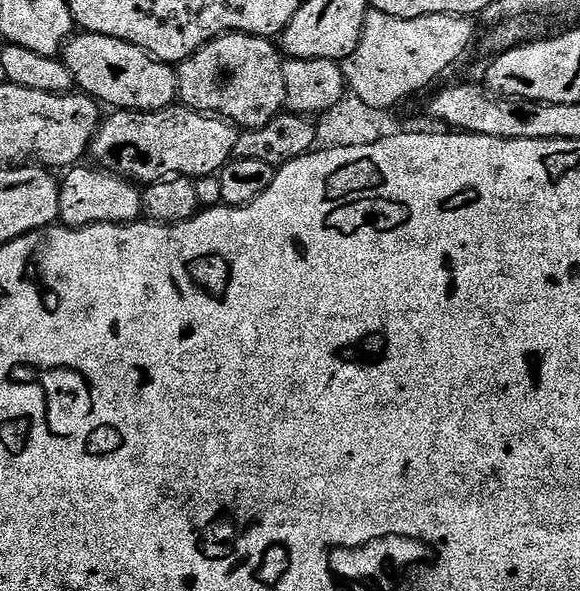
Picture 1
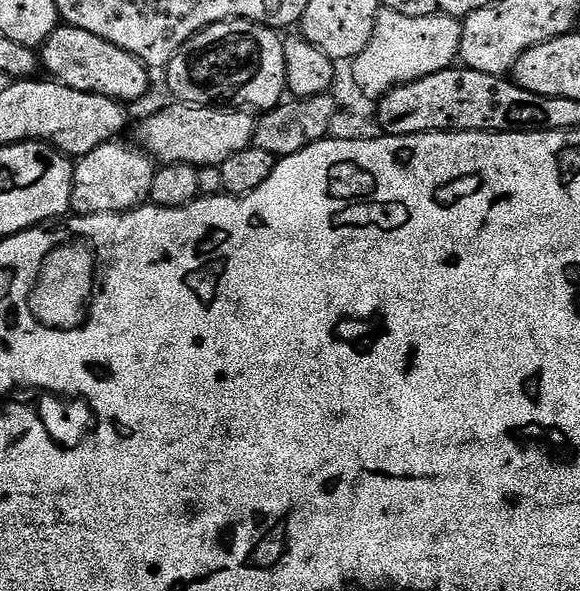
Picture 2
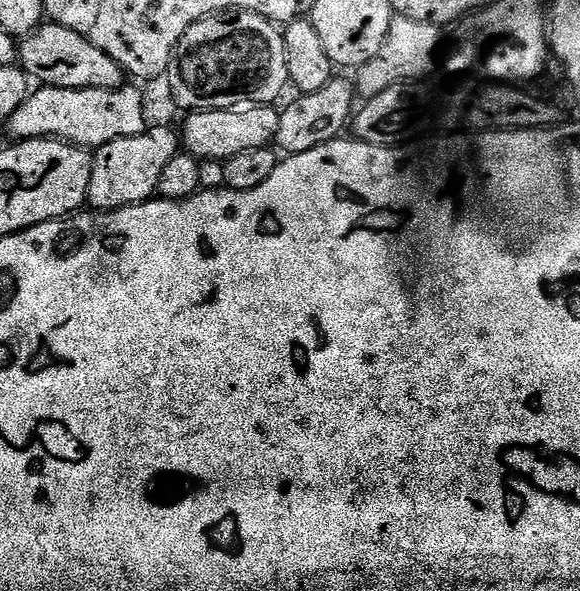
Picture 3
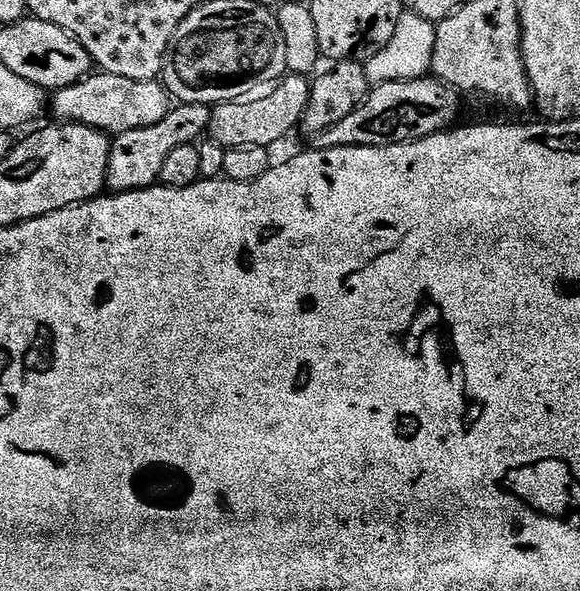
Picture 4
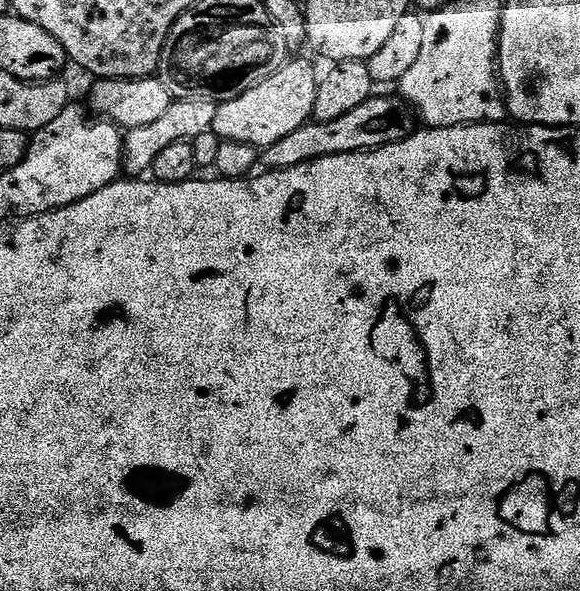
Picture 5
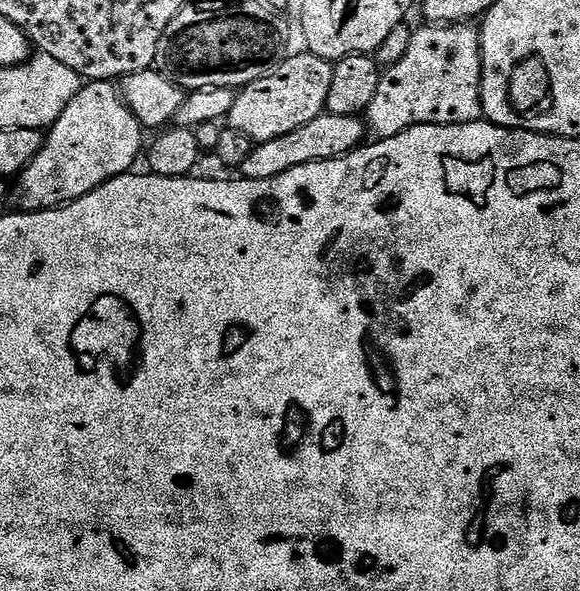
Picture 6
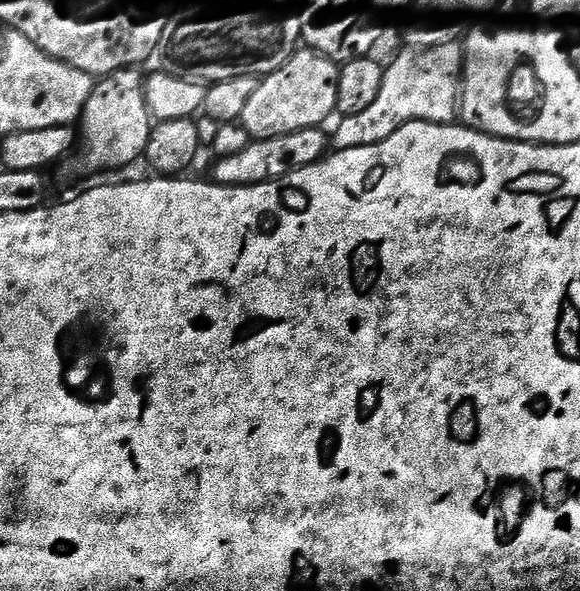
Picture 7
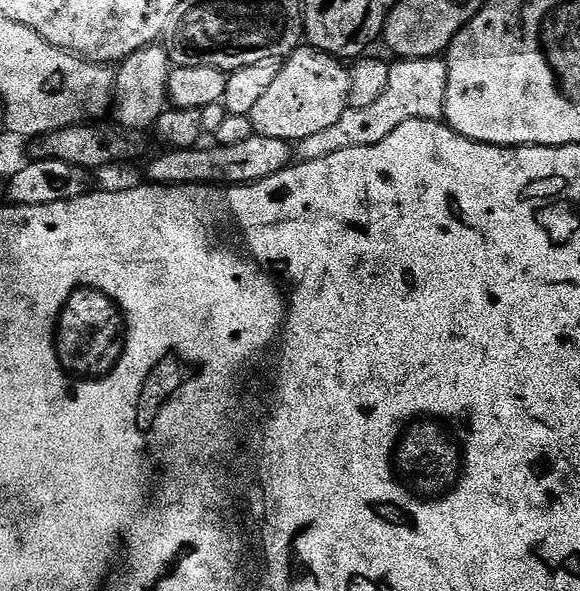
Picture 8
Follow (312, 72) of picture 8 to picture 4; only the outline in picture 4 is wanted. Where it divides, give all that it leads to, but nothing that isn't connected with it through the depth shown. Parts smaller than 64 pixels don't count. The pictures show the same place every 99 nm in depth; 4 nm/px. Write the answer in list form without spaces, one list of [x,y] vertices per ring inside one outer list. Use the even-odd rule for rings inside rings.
[[[288,74],[283,77],[282,82],[255,98],[232,100],[228,104],[215,105],[212,108],[210,123],[211,139],[226,149],[242,146],[262,146],[271,149],[272,144],[278,143],[292,127],[294,129],[297,127],[308,105],[311,89],[308,76]]]

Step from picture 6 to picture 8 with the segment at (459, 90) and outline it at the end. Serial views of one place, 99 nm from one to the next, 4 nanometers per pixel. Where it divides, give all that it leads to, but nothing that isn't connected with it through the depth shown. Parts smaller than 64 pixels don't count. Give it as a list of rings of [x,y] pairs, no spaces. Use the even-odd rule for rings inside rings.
[[[428,56],[424,60],[397,59],[390,67],[390,83],[386,91],[374,106],[365,108],[347,108],[330,126],[330,130],[322,130],[318,134],[310,134],[310,138],[302,138],[294,148],[297,161],[326,158],[338,150],[350,150],[358,146],[374,146],[386,138],[402,122],[411,120],[440,120],[444,115],[444,99],[446,98],[446,82],[448,66],[443,59]]]

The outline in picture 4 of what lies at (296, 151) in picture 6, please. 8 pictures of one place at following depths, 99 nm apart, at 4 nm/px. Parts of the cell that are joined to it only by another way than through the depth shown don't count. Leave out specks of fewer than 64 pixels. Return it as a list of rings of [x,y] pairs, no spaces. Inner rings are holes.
[[[439,78],[377,84],[353,112],[342,118],[342,122],[334,122],[334,126],[318,133],[314,144],[318,148],[345,148],[351,144],[377,148],[421,140],[443,132],[459,121],[456,119],[460,116],[460,100],[461,93]]]

